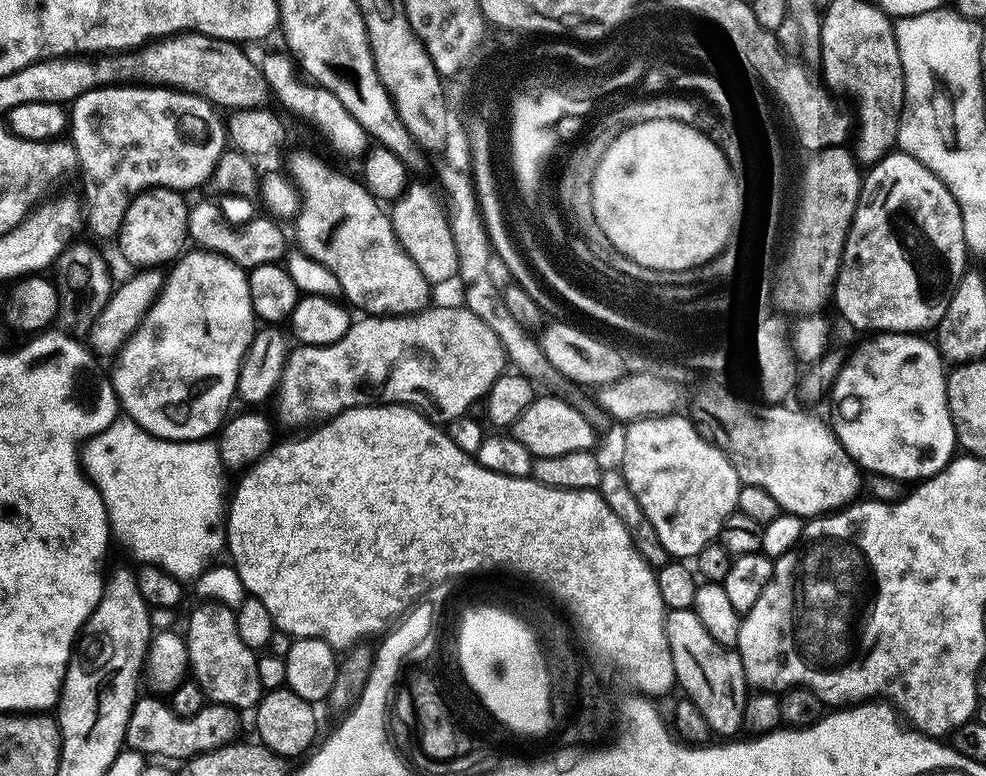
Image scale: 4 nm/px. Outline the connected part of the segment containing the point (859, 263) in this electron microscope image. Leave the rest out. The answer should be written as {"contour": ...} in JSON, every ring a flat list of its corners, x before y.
{"contour":[[893,150,887,156,877,160,872,172,872,189,867,189,866,199,856,208,856,216,852,219,852,228,848,231,848,240,844,244,844,258,840,262,840,273,836,275,836,286,834,289,834,305,840,311,839,315,849,320,858,330,873,328,876,334,924,334,927,328,935,329,942,322,946,310,956,293,956,287,964,277,966,265,970,259,968,243,964,237,964,223,958,202,954,194,929,168,918,158,914,158,909,152]]}

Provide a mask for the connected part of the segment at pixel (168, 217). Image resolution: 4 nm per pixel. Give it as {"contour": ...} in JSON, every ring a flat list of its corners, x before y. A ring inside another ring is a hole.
{"contour":[[149,188,135,193,129,199,128,209,122,218,118,245,121,254,130,263,136,264,132,266,164,266,175,261,185,251,190,204,180,196,183,195,175,188]]}

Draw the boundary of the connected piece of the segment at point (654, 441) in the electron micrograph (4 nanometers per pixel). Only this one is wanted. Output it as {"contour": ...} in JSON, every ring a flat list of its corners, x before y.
{"contour":[[680,415,651,416,645,420,631,421,625,427,622,471,626,482,630,482,630,490,634,490,634,498,638,498,638,506,642,506,646,518,650,518,650,526,654,526,669,557,695,558,707,544,719,537,724,519,737,511,742,481,723,450,716,447,711,439,705,438,689,417,688,421]]}

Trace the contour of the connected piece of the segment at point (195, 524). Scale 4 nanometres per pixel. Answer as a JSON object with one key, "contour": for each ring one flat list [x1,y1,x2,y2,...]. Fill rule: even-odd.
{"contour":[[127,414,117,415,116,421,82,445,82,467,104,499,109,521,120,531,139,563,160,567,181,582,195,581,217,559,226,544,222,527,222,511,226,492,220,486,220,449,215,443,202,440,160,440,144,431]]}

